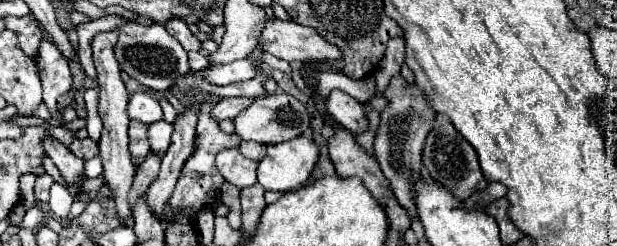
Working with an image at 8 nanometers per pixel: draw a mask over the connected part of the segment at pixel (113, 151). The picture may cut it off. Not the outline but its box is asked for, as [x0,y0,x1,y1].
[91,31,135,227]

